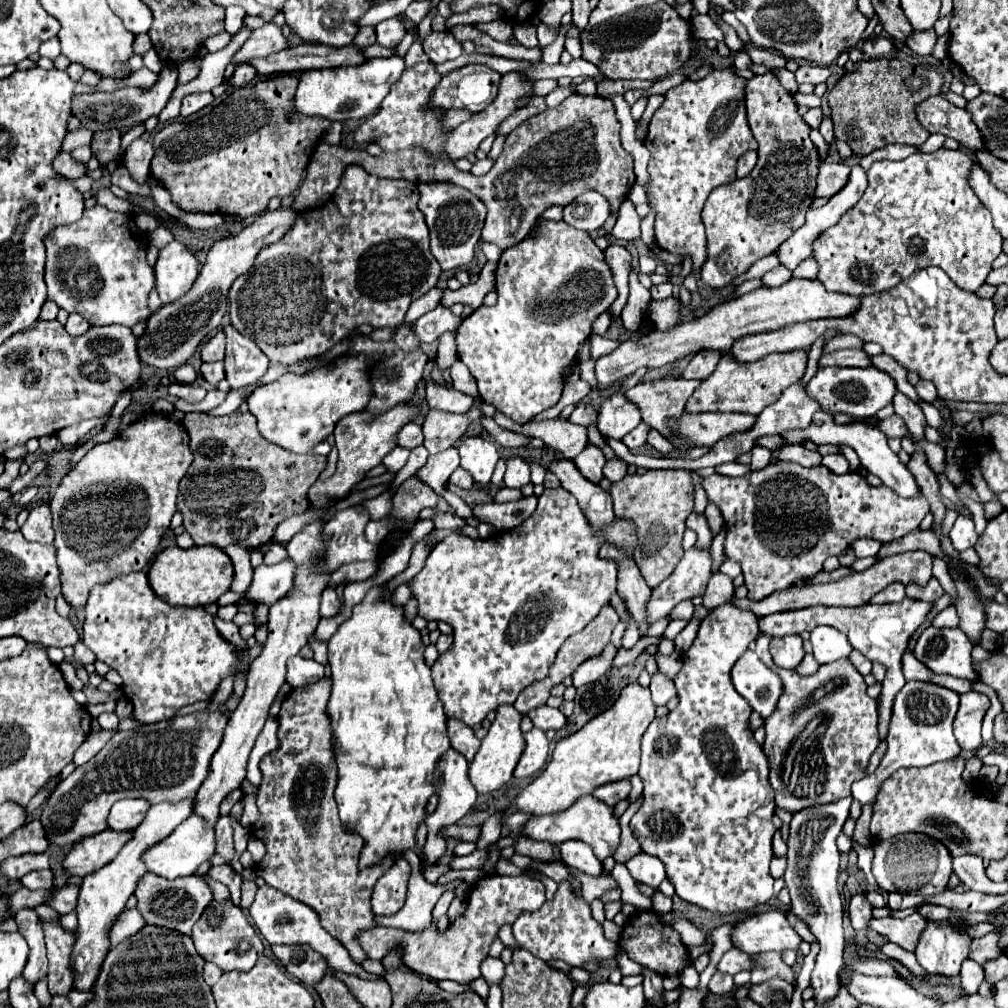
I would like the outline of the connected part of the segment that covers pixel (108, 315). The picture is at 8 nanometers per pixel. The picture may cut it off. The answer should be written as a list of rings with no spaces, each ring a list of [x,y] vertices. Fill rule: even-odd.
[[[94,205],[84,211],[82,219],[72,225],[60,225],[48,239],[46,245],[46,285],[48,299],[68,313],[80,313],[92,327],[100,325],[126,325],[132,327],[138,321],[150,317],[146,299],[154,287],[154,275],[146,275],[146,235],[136,227],[128,213],[108,211],[106,207]]]

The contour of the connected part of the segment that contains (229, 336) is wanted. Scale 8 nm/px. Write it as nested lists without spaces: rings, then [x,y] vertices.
[[[232,325],[224,327],[226,333],[226,359],[224,371],[226,381],[232,389],[248,387],[260,381],[268,371],[268,357],[260,351],[260,347],[242,337]]]

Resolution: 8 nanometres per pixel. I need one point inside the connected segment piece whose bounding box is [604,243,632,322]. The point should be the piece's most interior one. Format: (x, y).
(618, 258)

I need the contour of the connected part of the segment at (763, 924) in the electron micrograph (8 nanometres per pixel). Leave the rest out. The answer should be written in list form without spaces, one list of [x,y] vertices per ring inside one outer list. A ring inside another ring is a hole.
[[[766,911],[740,923],[732,935],[732,943],[746,953],[766,951],[798,951],[804,939],[790,927],[780,911]]]

